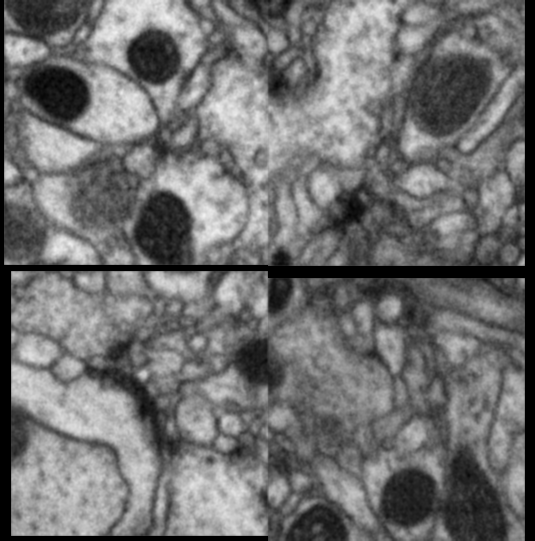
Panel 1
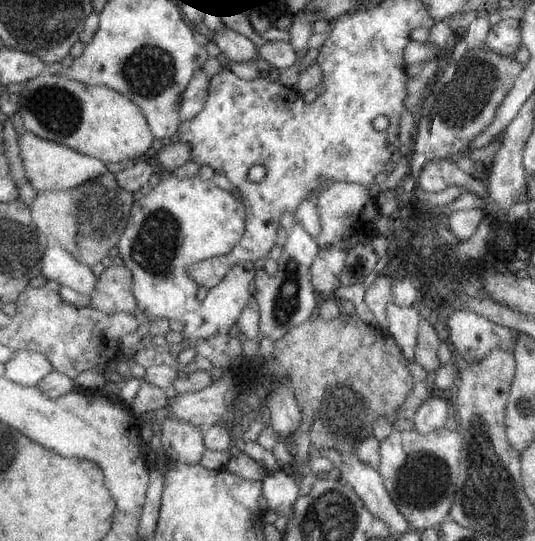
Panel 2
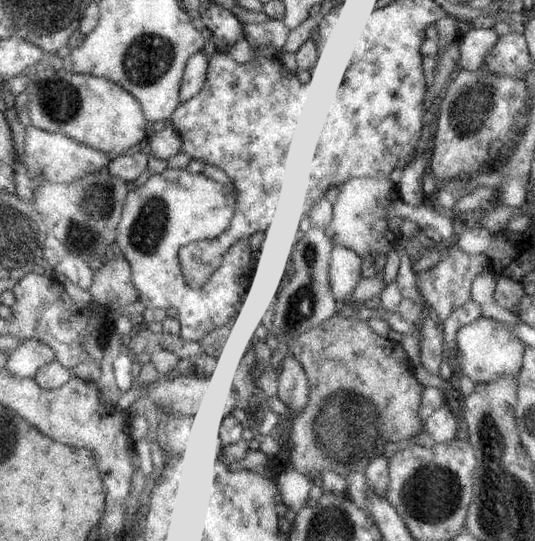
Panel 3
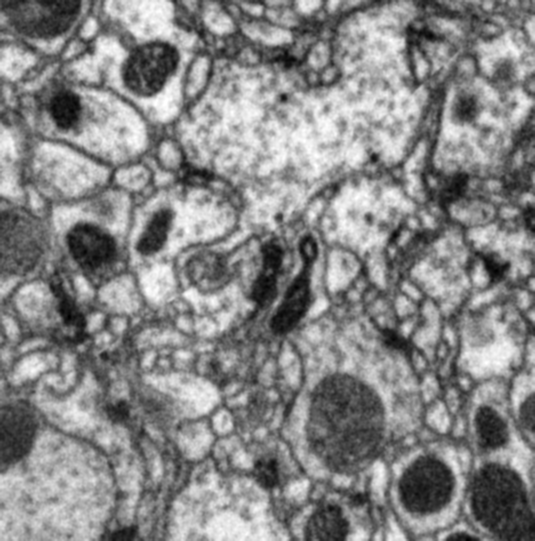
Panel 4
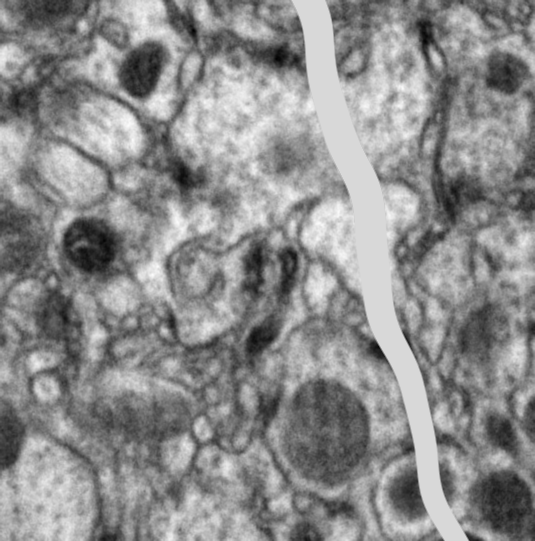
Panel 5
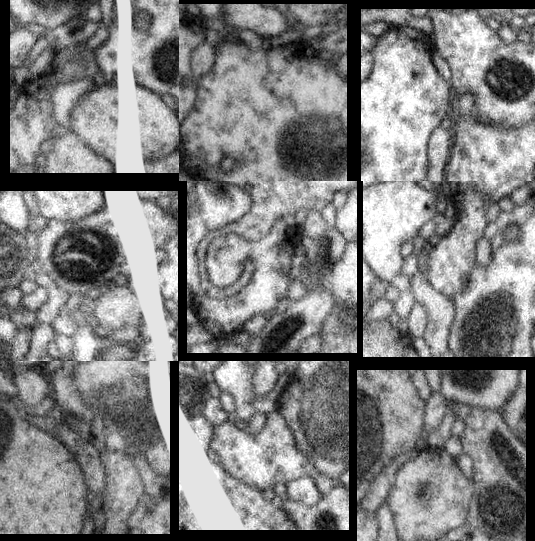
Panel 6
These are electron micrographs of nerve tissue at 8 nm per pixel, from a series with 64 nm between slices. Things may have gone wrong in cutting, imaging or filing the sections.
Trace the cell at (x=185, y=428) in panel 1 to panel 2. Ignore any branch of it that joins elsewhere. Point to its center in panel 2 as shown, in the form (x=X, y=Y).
(x=183, y=441)

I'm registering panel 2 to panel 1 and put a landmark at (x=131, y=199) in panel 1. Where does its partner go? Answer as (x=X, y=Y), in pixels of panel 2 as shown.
(x=125, y=215)

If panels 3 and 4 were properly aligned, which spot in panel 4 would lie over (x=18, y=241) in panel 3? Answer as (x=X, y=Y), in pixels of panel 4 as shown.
(x=20, y=248)

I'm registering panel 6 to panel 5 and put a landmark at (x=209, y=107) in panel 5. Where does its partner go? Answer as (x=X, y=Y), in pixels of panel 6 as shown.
(x=222, y=104)

